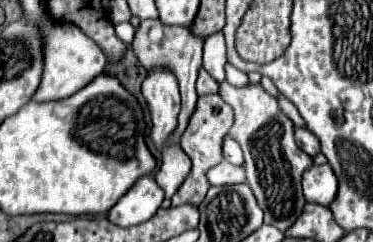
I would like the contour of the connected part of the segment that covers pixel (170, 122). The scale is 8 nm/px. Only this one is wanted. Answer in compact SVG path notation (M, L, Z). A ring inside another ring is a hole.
M149 69L141 85L141 91L153 119L151 137L155 145L163 149L167 137L177 127L177 115L181 109L177 77L173 77L169 69Z

